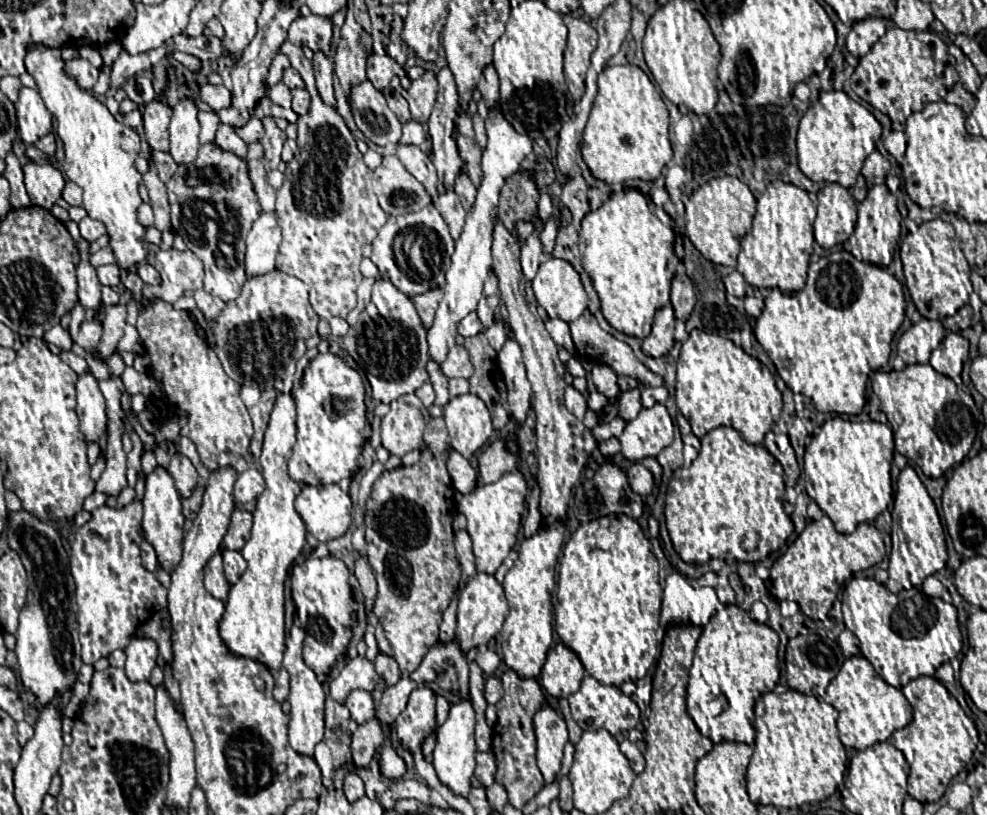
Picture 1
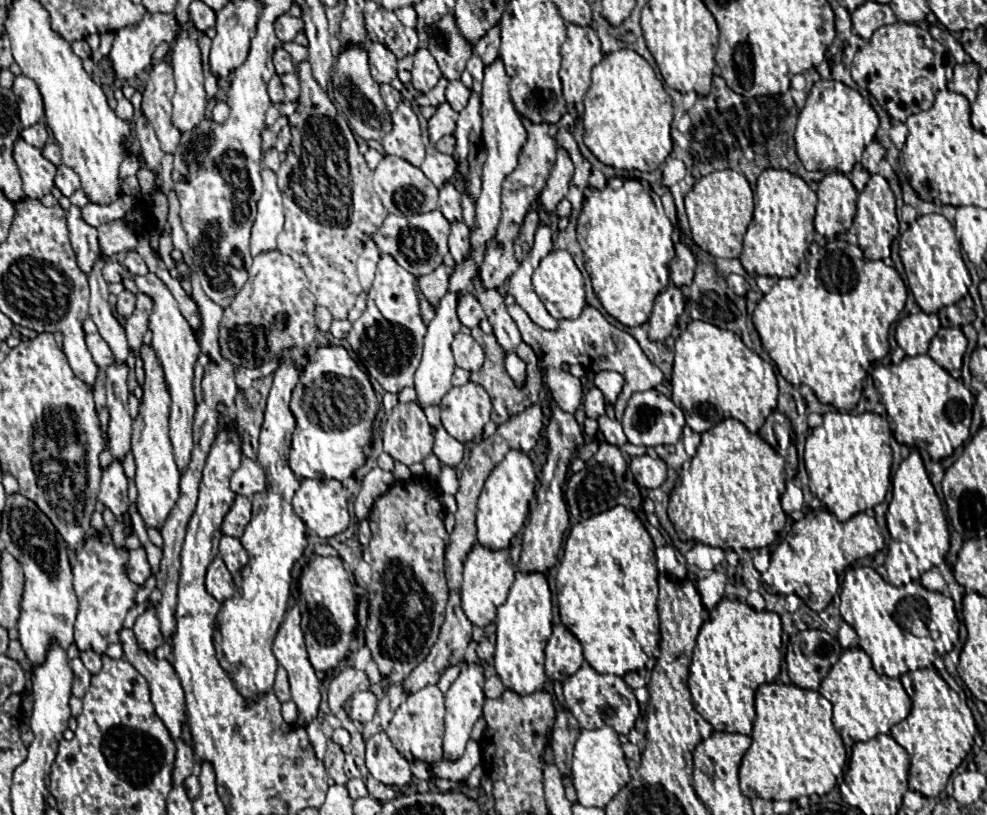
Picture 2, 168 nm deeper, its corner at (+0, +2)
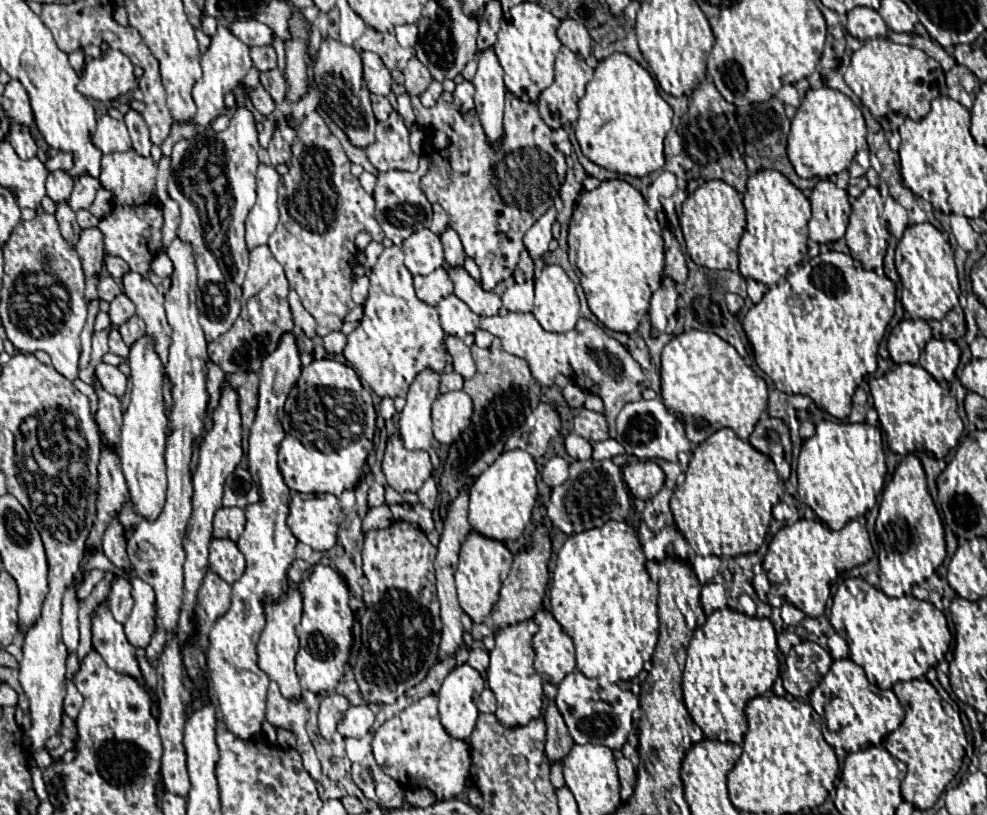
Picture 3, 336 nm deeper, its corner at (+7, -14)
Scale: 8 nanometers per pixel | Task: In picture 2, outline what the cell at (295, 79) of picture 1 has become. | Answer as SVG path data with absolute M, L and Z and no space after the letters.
M282 46L274 50L274 66L276 66L276 74L294 72L294 62L292 62L290 54Z

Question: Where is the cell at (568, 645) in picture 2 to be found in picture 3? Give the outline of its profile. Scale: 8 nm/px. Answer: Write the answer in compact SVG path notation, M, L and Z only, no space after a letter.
M541 610L533 616L539 624L539 632L533 636L535 646L535 670L543 682L559 686L561 680L575 670L573 640L555 622L551 612Z

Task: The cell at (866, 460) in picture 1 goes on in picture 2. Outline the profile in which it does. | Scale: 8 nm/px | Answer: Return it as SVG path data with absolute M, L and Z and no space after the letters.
M826 412L822 426L814 428L804 449L810 490L838 520L848 520L856 512L866 512L880 504L890 486L891 430L888 420L874 412L852 416L848 412Z

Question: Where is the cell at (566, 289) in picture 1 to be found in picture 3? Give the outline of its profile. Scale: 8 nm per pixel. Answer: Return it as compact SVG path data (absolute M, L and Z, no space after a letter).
M545 266L535 280L533 316L547 332L569 332L579 320L575 284L561 266Z

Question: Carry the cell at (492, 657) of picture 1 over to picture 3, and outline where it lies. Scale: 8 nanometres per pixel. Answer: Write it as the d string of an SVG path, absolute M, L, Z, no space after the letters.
M473 648L473 650L469 652L467 664L469 664L471 668L475 668L477 672L485 672L485 668L489 666L489 652L483 650L483 648Z

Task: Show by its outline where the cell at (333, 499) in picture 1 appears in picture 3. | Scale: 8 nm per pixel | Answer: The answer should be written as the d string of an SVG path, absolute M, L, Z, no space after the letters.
M293 492L287 524L299 542L317 552L327 552L337 544L339 512L339 500L333 494L305 496Z

